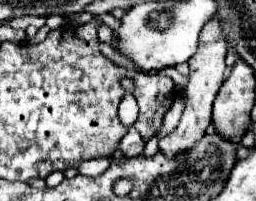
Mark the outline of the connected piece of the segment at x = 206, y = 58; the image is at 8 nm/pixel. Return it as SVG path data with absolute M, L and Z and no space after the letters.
M212 18L208 22L208 26L204 26L202 32L200 32L198 52L188 60L188 64L190 64L190 82L184 88L184 112L182 112L182 118L180 118L176 130L160 140L160 150L168 158L172 158L174 154L178 154L182 150L192 148L204 136L208 124L212 122L212 102L214 102L224 78L226 78L224 56L226 56L228 48L230 48L230 42L226 40L226 34L224 34L224 22L220 18Z

